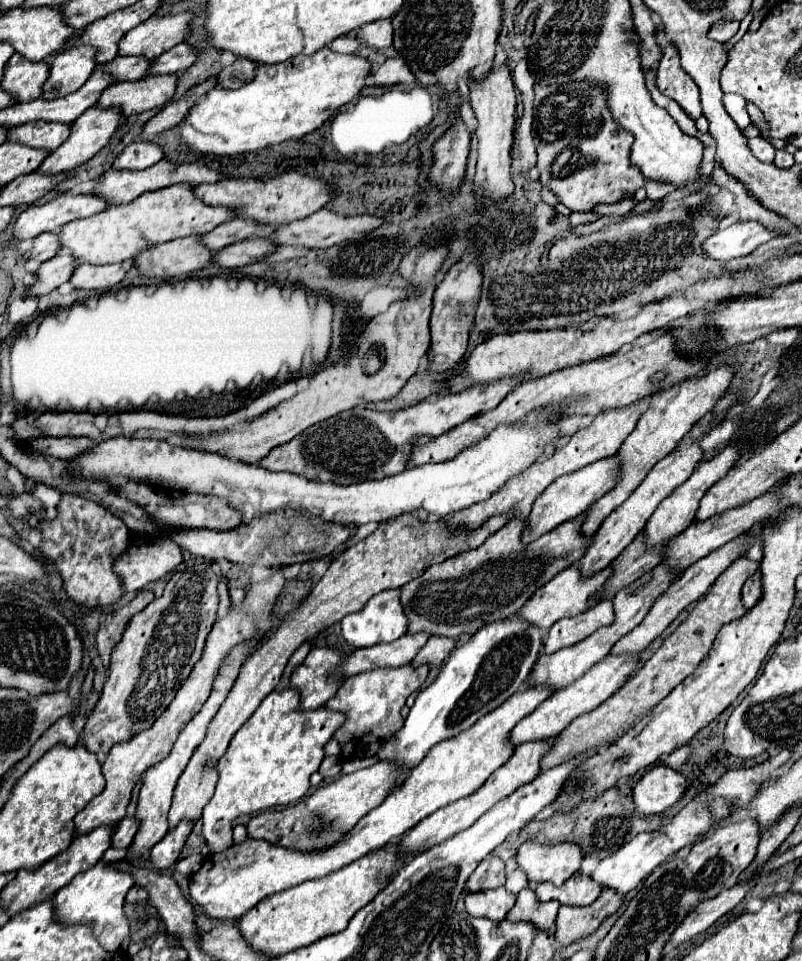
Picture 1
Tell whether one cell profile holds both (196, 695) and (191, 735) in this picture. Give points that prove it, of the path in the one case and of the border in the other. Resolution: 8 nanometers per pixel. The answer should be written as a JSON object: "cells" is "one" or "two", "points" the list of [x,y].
{"cells":"two","points":[[149,770],[153,765],[169,756],[179,733],[203,708],[207,699],[211,696],[213,683],[220,673],[222,664],[231,653]]}

